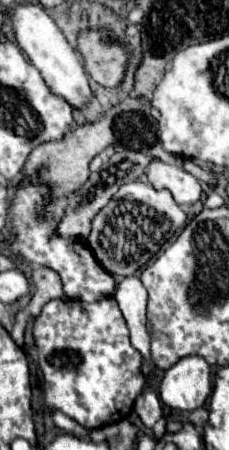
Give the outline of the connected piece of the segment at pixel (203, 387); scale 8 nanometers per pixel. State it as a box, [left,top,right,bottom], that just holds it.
[160,356,212,412]

